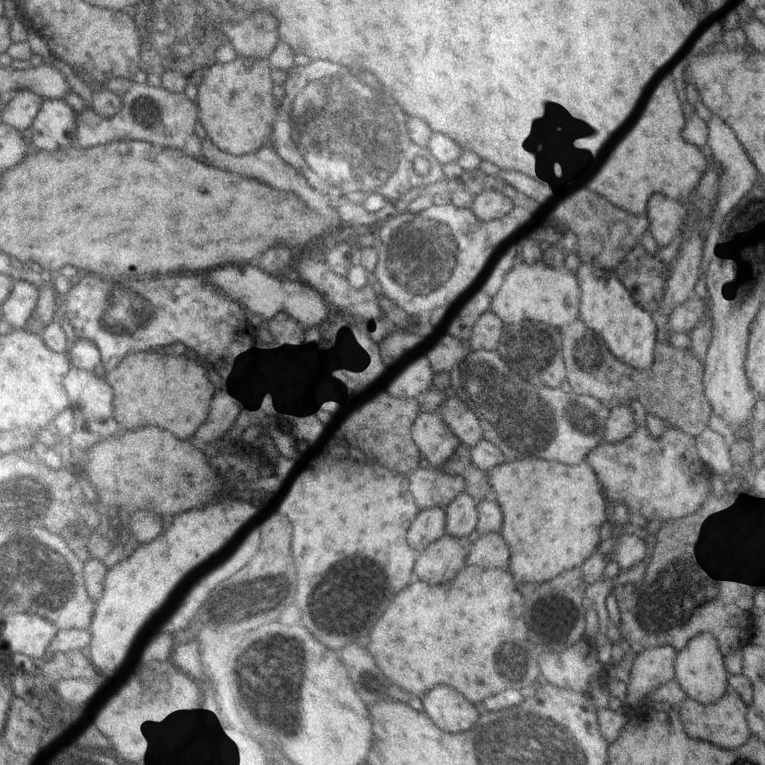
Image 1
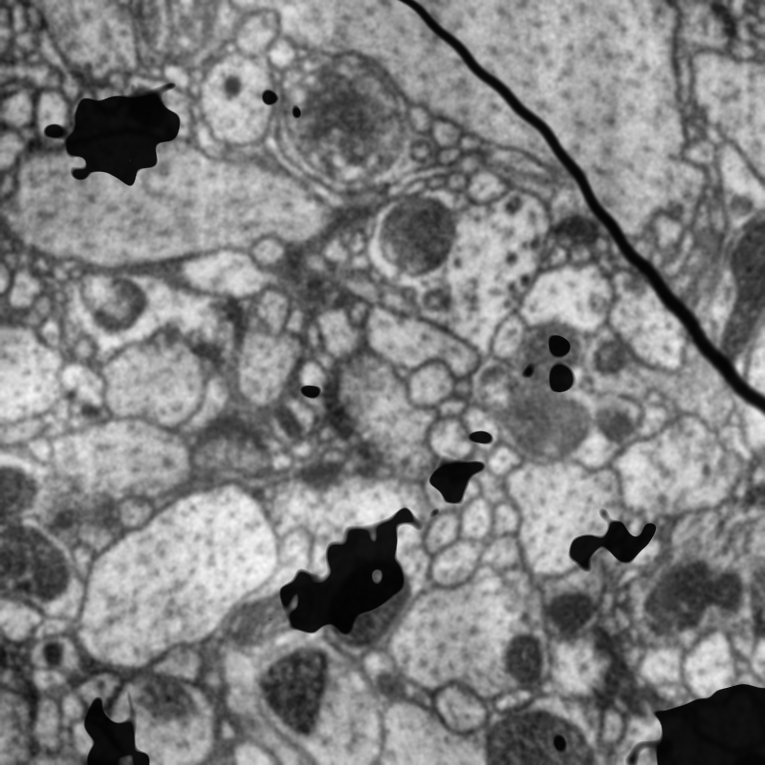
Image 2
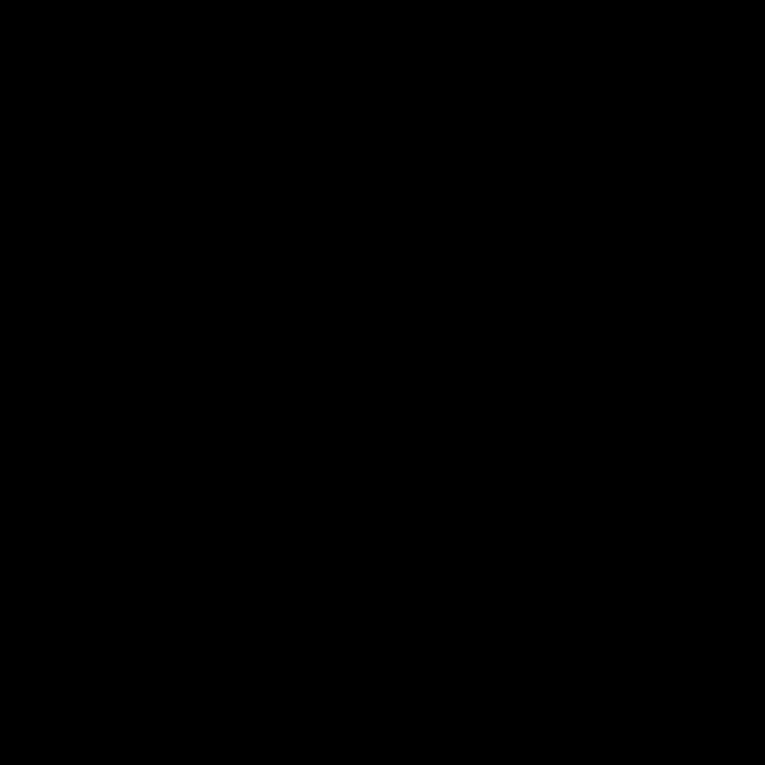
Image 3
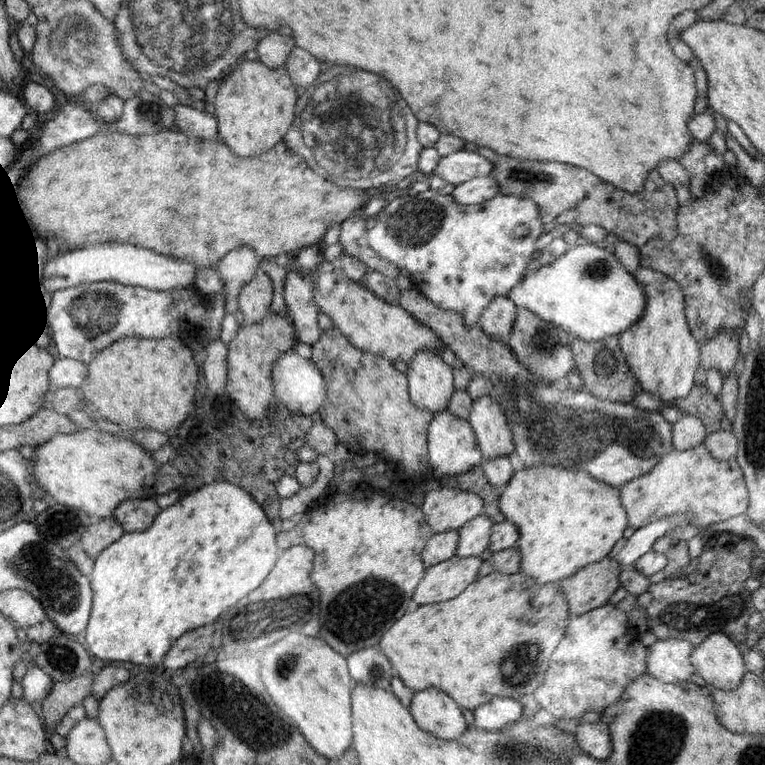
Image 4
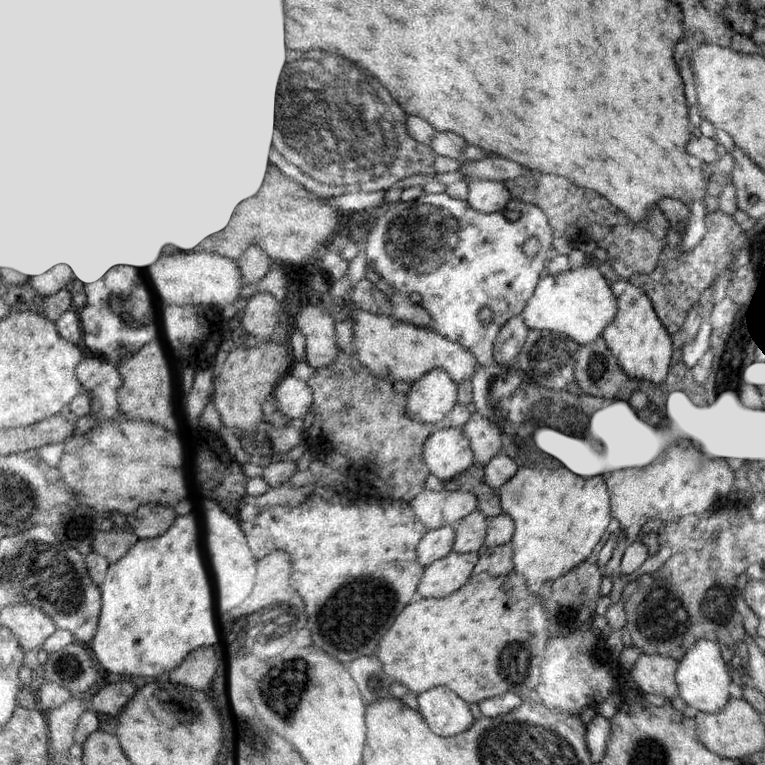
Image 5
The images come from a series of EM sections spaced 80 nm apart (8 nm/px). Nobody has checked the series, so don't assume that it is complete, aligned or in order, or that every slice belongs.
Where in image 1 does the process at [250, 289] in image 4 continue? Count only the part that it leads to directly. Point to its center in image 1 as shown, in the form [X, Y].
[284, 327]

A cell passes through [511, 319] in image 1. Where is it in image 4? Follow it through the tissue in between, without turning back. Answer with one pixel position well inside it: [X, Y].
[588, 292]

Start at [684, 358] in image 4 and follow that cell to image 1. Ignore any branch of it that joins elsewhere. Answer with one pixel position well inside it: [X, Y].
[607, 307]

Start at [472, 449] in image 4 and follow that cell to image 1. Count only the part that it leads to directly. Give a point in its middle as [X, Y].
[437, 443]

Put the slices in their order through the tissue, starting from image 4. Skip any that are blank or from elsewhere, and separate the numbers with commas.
4, 5, 2, 1

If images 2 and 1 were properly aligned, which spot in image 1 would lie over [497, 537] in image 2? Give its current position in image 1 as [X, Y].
[485, 534]

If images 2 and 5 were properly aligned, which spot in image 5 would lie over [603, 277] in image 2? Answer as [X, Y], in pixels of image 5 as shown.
[596, 285]

